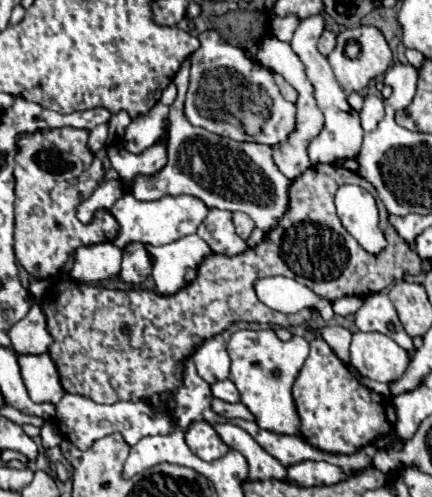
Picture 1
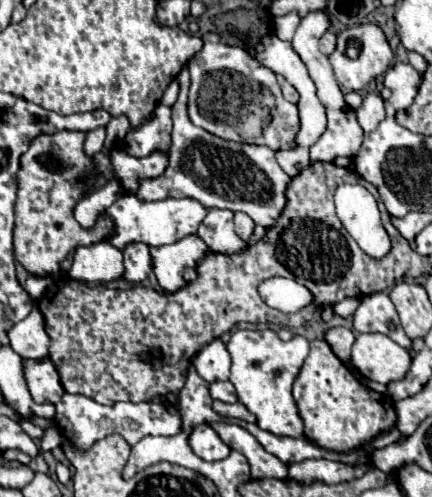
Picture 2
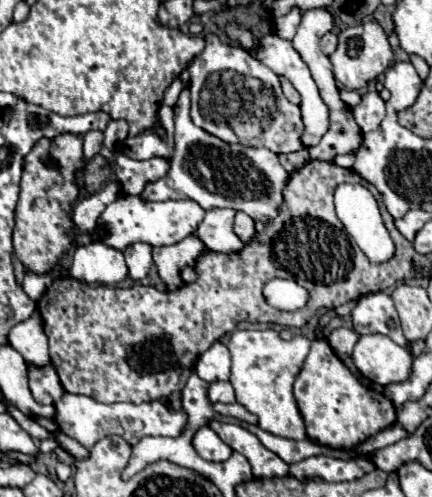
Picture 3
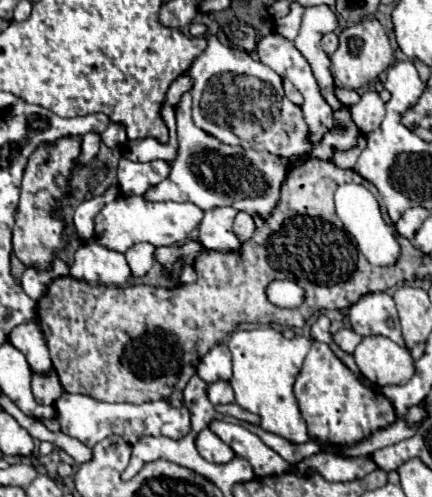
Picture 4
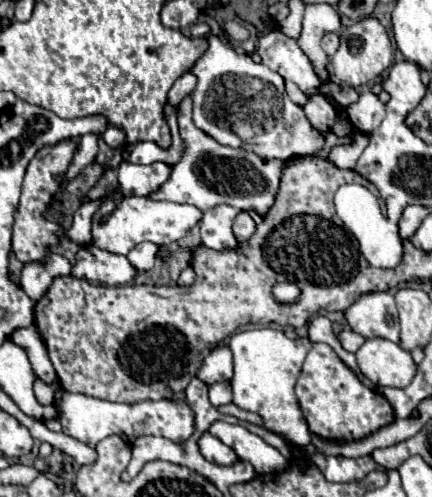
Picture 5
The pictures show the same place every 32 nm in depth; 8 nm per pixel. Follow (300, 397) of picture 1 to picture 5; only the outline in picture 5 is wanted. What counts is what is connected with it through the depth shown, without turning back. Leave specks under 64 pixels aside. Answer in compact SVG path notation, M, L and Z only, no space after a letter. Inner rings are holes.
M312 344L296 382L296 398L310 432L322 440L354 442L394 422L390 402L380 392L366 388L358 376L336 356L336 352L328 348L328 344Z

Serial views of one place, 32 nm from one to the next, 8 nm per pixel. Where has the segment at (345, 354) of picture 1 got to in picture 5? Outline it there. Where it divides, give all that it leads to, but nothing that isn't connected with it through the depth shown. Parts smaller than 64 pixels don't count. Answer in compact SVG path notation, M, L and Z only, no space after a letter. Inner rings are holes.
M342 330L342 332L338 334L338 340L340 340L342 348L348 350L348 352L356 352L356 350L360 348L360 344L364 342L364 338L362 338L360 334L352 332L352 330Z

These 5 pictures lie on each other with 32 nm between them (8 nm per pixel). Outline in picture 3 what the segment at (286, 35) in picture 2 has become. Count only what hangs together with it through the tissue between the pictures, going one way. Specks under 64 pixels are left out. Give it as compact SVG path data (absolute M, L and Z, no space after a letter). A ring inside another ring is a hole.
M294 8L292 12L288 12L286 16L282 18L276 18L274 20L274 28L276 28L276 34L284 40L292 40L294 34L296 34L296 28L300 24L300 18L302 18L302 12L298 8Z

